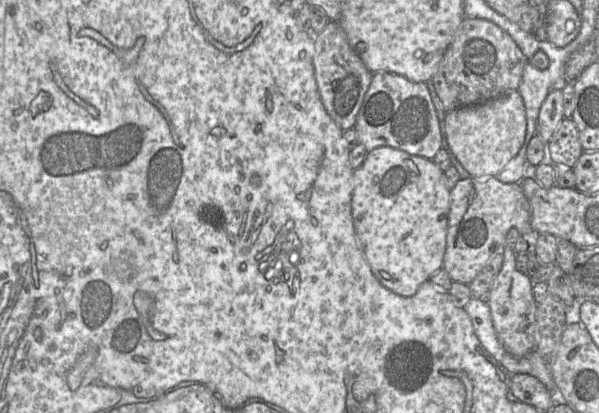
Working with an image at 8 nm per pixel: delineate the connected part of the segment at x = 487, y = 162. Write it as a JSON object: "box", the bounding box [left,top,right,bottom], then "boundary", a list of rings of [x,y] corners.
{"box":[445,90,526,177],"boundary":[[[518,90],[479,105],[459,107],[445,116],[448,152],[471,177],[496,176],[521,149],[526,133],[526,113]]]}

